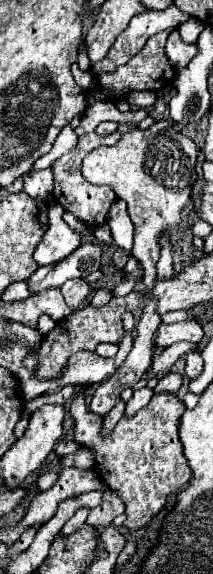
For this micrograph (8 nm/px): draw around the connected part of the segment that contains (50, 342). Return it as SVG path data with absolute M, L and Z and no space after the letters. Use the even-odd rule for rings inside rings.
M131 292L129 296L123 296L123 298L113 298L109 304L101 306L101 308L93 308L91 304L73 314L73 316L67 316L65 320L57 322L57 328L53 332L49 332L45 338L43 338L43 344L41 344L41 352L39 352L39 358L41 358L41 366L37 370L37 376L41 378L53 378L57 374L63 372L63 366L67 364L67 358L79 350L95 350L97 344L101 342L111 342L111 344L117 344L117 340L123 336L123 324L121 324L121 314L129 308L133 314L143 308L145 304L145 294L139 294L139 292Z

